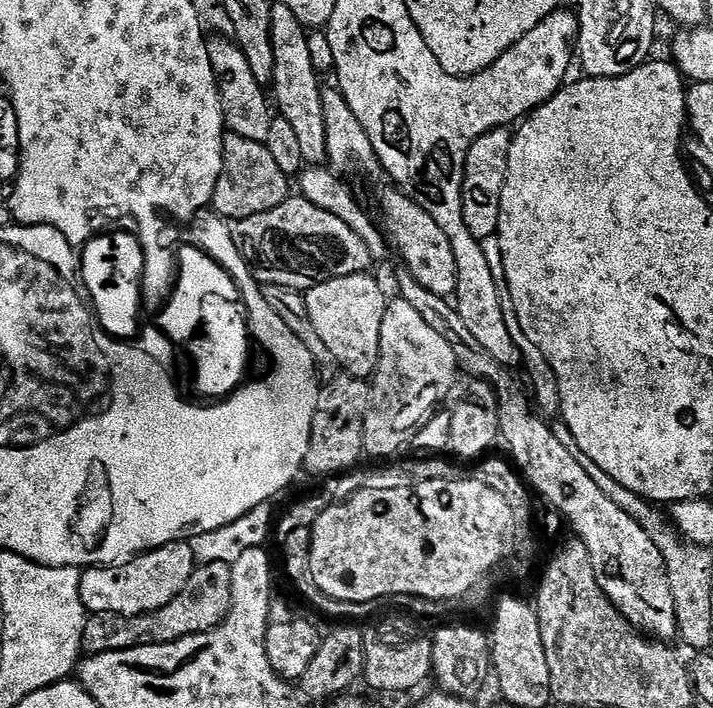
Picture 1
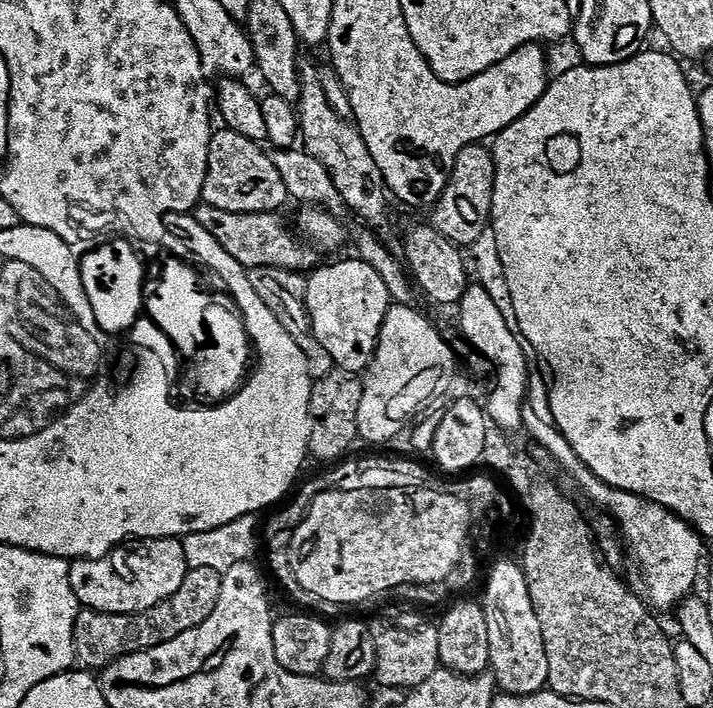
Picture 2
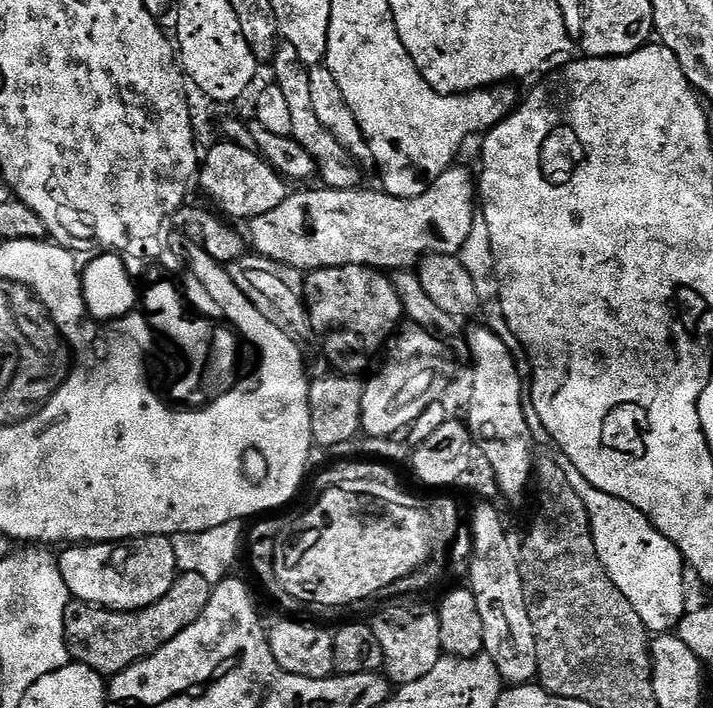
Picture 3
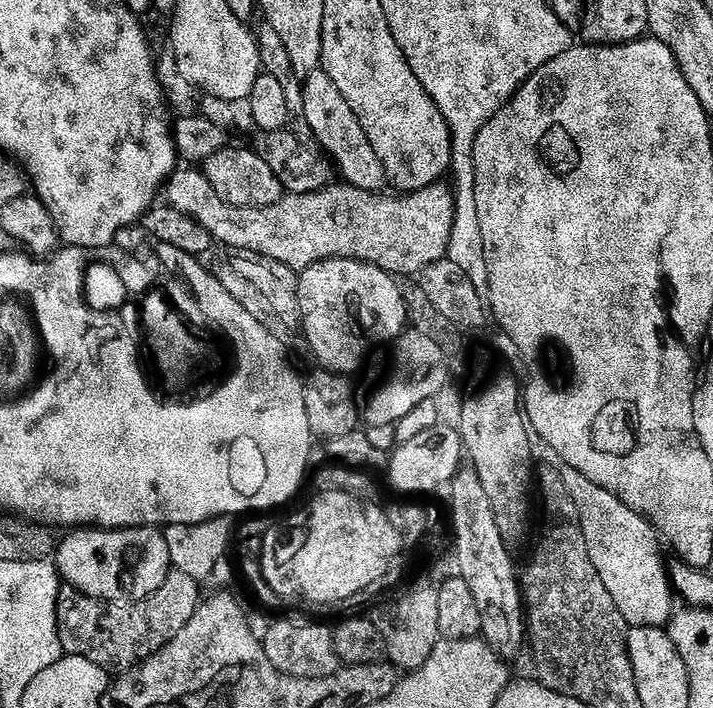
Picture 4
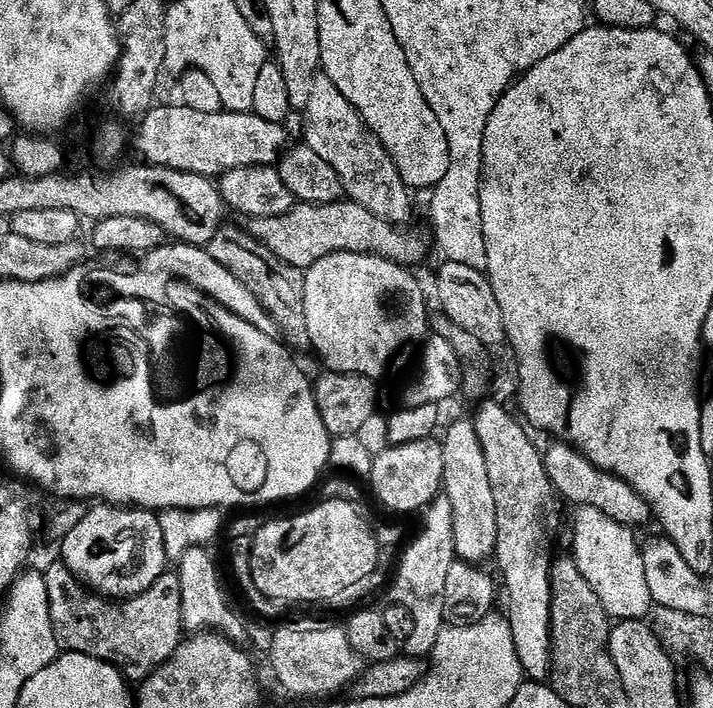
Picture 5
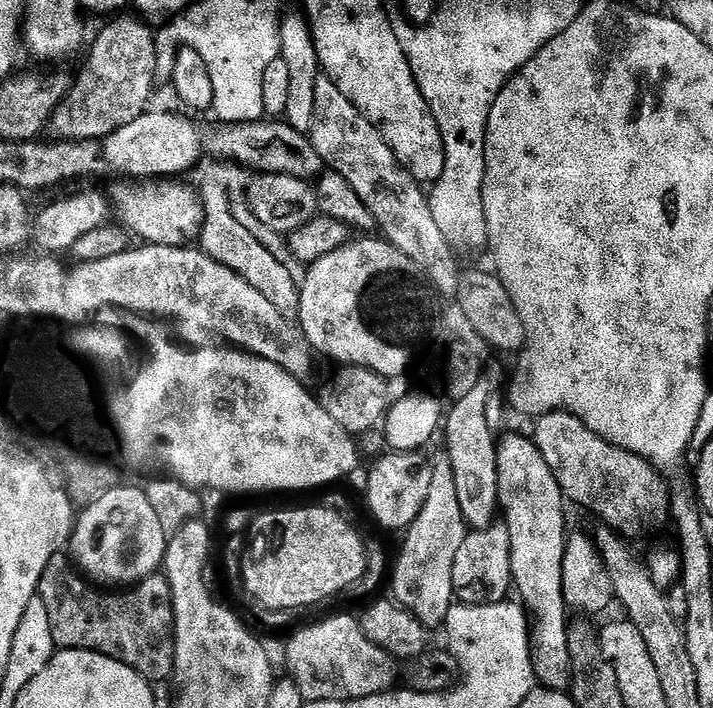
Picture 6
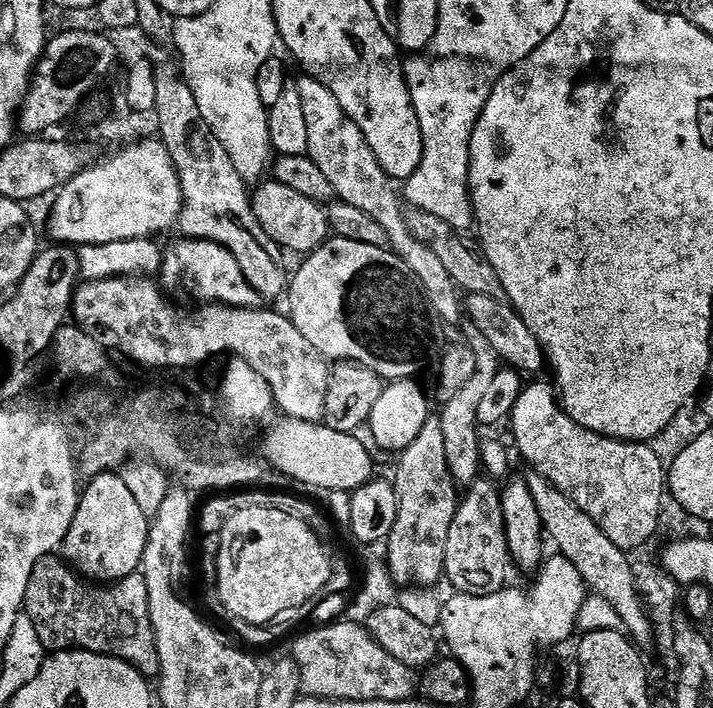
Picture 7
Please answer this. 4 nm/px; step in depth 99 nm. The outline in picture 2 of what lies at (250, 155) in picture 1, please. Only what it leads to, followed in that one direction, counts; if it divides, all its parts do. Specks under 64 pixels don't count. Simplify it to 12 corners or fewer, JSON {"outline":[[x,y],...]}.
{"outline":[[221,127],[203,203],[252,215],[290,200],[271,155]]}

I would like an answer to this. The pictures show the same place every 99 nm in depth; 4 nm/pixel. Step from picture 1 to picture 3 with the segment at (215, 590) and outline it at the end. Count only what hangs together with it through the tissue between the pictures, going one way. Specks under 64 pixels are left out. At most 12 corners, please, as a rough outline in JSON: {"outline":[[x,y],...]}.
{"outline":[[180,572],[158,602],[114,612],[73,599],[68,655],[105,678],[198,622],[213,587]]}

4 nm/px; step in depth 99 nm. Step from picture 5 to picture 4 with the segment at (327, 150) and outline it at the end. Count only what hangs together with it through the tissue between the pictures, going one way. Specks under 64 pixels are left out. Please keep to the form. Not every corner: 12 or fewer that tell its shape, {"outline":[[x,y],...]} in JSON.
{"outline":[[323,68],[303,83],[305,125],[349,184],[389,187],[362,124]]}

